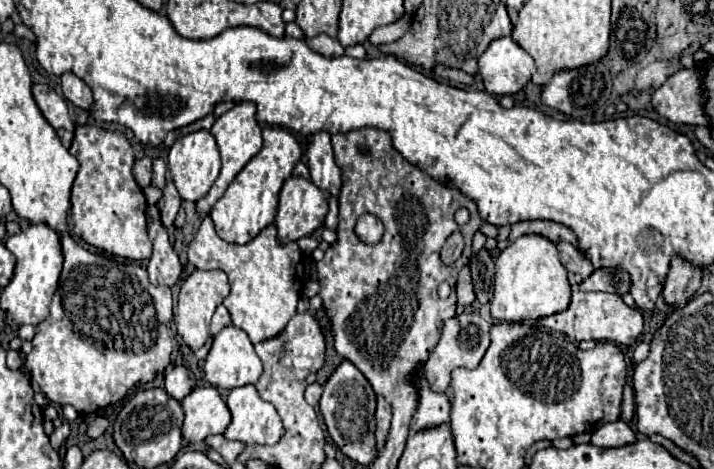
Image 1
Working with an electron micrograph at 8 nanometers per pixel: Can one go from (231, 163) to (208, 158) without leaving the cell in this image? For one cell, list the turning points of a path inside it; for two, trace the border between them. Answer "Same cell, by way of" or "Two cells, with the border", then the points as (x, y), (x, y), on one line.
Two cells, with the border (194, 204), (198, 203), (198, 200), (201, 200), (210, 192), (214, 187), (214, 182), (216, 182), (220, 175), (221, 156), (216, 139), (210, 131)

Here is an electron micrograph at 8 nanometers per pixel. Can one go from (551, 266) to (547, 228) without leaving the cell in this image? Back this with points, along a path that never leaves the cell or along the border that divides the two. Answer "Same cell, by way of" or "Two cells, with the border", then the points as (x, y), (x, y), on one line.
Two cells, with the border (498, 251), (504, 250), (511, 241), (524, 236), (524, 234), (542, 234), (542, 236), (546, 236), (546, 238), (549, 238), (557, 245)

